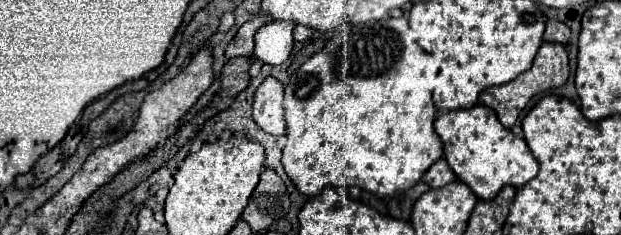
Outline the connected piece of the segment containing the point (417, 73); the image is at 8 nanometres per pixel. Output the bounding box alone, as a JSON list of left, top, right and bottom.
[282,17,444,197]

